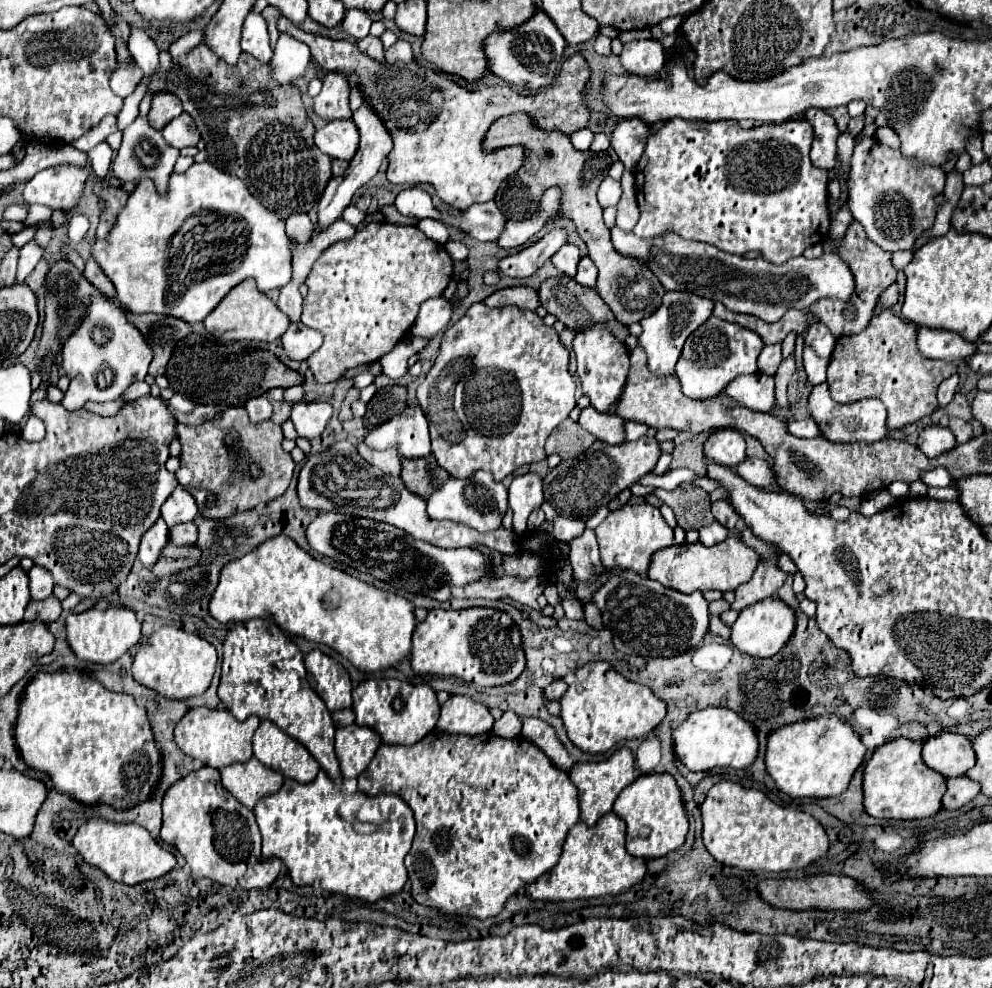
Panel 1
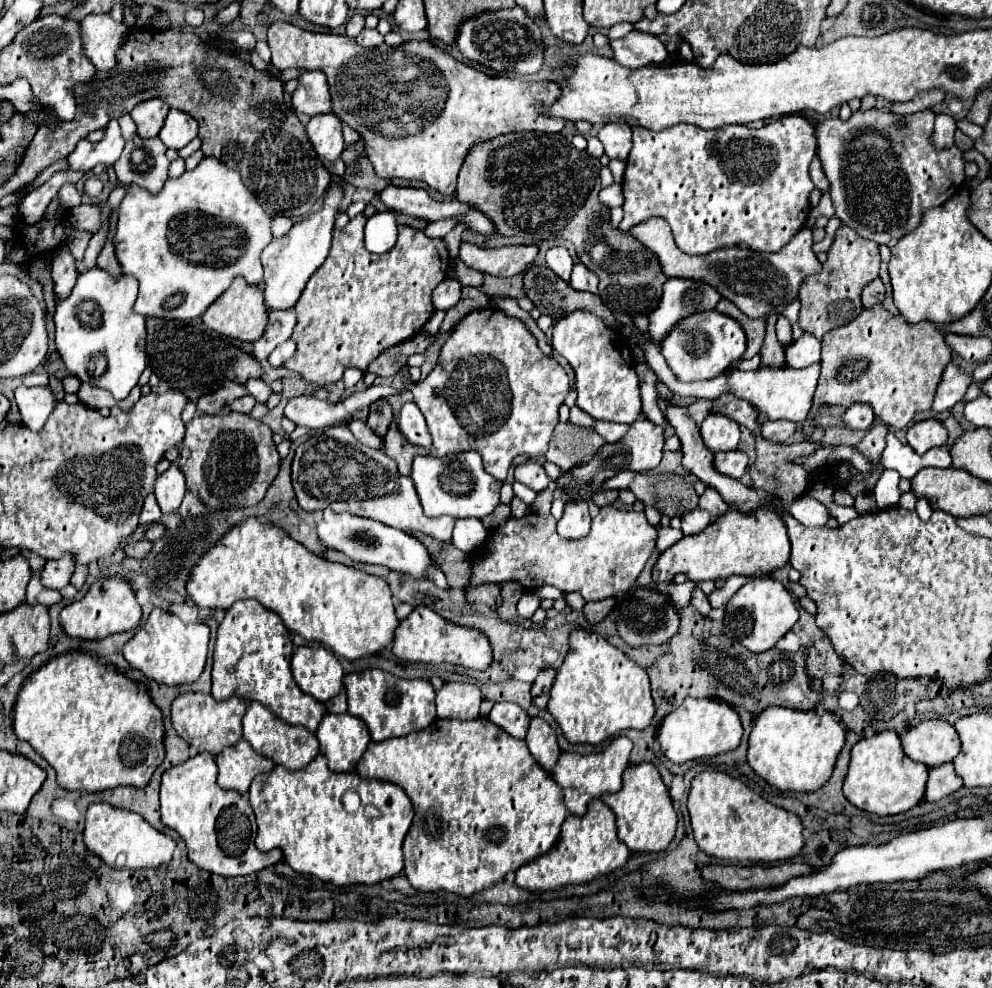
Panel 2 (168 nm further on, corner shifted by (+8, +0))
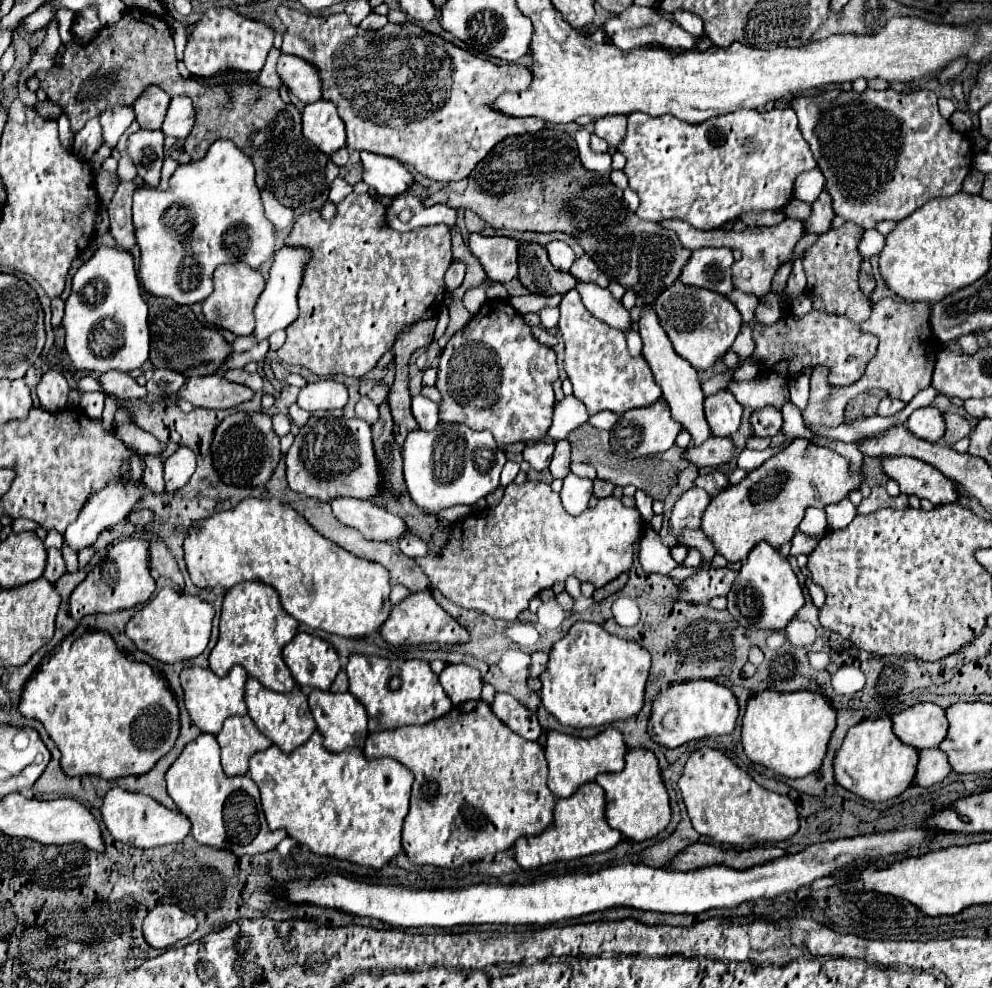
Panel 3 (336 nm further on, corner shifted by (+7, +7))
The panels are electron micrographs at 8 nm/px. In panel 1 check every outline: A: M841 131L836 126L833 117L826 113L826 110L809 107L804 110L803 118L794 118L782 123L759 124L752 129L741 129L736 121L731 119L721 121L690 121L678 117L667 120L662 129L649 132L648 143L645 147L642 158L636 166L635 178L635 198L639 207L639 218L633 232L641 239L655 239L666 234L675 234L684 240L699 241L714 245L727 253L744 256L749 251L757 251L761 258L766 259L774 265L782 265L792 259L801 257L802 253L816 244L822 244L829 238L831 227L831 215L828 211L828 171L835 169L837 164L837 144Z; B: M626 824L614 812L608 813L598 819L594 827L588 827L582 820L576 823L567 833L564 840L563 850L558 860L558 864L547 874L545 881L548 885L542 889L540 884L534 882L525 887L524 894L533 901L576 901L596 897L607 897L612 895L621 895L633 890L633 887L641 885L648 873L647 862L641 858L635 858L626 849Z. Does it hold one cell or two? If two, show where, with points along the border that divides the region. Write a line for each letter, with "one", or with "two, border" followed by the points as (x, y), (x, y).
A: two, border (803, 118), (813, 131), (808, 150), (809, 159), (815, 165), (828, 170)
B: one

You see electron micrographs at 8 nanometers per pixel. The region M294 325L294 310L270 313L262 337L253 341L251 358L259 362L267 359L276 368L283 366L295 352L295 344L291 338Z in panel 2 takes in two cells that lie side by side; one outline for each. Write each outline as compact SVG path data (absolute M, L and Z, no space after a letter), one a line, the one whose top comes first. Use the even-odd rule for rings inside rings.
M273 311L269 314L268 324L266 324L260 339L253 341L251 358L262 361L272 353L278 345L291 339L293 327L295 325L295 311Z
M287 339L281 345L278 345L273 349L272 353L267 357L270 365L278 368L283 366L283 363L290 359L291 354L295 352L295 344L291 339Z

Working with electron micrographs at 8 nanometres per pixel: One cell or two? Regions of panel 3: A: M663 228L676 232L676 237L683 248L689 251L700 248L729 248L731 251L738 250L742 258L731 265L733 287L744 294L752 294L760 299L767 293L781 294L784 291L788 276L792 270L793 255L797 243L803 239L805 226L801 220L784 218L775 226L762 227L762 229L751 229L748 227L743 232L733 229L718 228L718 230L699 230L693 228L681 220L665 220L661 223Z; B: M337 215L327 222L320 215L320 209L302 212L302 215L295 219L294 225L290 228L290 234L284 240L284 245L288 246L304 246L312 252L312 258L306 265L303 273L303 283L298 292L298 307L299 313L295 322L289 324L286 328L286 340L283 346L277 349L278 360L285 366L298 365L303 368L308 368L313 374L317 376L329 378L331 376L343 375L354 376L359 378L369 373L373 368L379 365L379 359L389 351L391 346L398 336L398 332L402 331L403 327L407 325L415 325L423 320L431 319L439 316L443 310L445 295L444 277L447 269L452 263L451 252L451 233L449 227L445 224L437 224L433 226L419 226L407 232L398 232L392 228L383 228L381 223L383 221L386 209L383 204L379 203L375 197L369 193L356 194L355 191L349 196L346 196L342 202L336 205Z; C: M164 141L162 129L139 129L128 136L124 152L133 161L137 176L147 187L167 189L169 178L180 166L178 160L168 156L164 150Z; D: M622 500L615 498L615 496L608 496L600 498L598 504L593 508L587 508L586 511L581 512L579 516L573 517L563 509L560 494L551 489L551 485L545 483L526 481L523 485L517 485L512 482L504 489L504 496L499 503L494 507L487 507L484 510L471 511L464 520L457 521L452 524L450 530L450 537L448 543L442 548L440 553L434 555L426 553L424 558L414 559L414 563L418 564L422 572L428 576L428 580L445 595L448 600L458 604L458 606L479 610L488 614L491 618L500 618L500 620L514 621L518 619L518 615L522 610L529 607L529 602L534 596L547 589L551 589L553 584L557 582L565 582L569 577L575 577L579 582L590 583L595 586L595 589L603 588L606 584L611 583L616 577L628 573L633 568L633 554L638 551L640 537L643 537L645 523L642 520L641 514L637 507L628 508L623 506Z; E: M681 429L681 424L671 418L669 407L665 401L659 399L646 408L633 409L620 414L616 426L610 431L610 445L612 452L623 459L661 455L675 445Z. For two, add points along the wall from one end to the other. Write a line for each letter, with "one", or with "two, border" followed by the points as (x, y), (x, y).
A: two, border (792, 261), (785, 263), (776, 272), (771, 282), (772, 291)
B: one
C: two, border (167, 154), (163, 159), (158, 184), (155, 186)
D: one
E: one

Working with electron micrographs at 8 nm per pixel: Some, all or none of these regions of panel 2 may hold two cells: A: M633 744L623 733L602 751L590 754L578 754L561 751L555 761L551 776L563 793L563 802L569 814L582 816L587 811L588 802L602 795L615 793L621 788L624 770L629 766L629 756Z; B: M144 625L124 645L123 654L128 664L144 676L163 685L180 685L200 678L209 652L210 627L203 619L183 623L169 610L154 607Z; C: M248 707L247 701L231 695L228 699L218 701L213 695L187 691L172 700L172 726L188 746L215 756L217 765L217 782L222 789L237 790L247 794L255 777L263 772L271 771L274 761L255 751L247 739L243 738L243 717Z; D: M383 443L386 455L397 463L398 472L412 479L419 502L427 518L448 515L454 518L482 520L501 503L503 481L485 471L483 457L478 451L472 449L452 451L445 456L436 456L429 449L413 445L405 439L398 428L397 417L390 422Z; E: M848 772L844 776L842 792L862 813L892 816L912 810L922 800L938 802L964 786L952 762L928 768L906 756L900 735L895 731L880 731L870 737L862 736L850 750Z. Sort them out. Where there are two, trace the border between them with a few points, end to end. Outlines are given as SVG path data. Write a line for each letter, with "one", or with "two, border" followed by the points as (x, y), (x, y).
A: one
B: one
C: two, border (243, 738), (226, 746), (215, 756)
D: two, border (430, 451), (417, 454), (412, 458), (409, 475)
E: two, border (928, 768), (925, 790), (923, 792), (924, 799)

